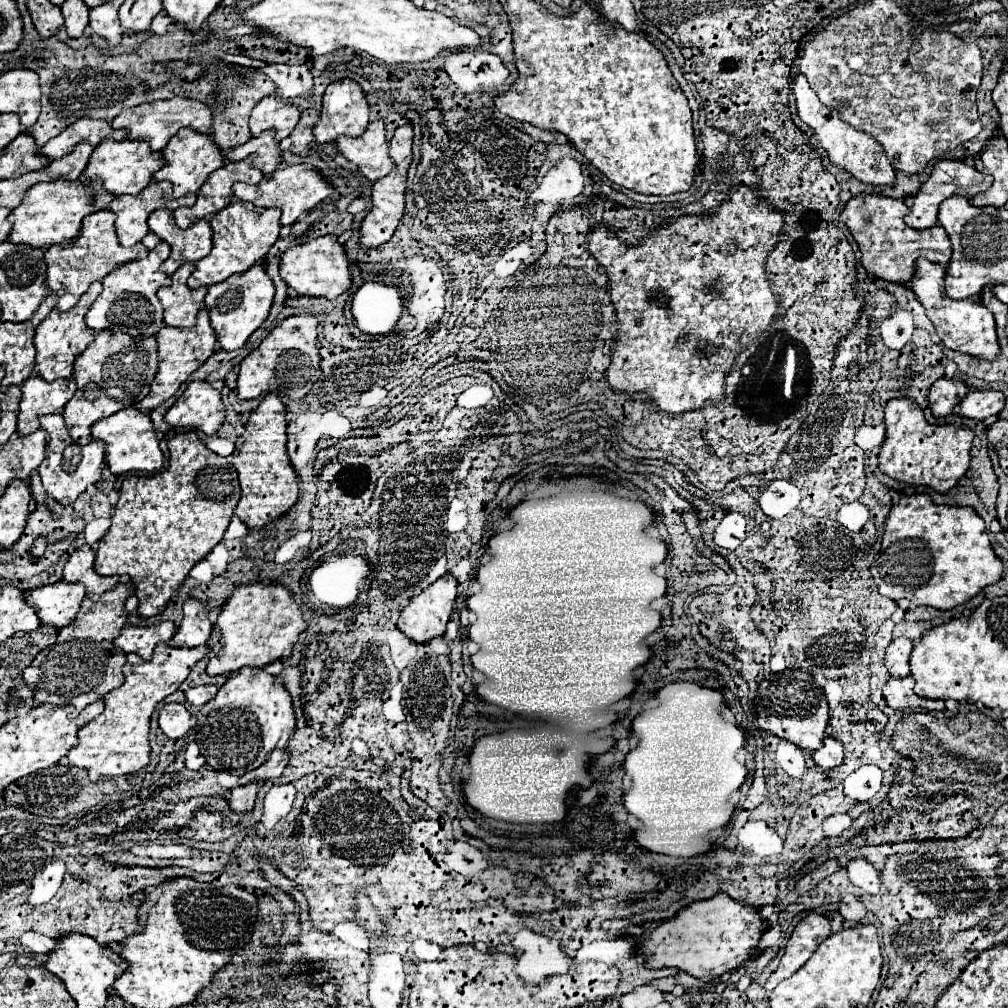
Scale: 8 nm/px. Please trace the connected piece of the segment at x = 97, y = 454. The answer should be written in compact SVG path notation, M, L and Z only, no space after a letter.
M92 440L86 446L72 442L72 444L62 446L62 448L48 442L46 444L46 460L38 468L46 492L50 496L54 496L60 504L66 504L66 506L72 504L90 484L96 484L102 478L104 450L106 450L106 444L102 444L102 440Z

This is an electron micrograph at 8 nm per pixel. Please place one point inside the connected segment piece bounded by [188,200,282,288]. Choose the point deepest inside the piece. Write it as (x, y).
(243, 234)

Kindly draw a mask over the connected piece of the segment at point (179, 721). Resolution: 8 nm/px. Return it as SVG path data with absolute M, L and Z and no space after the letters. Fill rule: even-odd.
M164 704L160 708L158 724L168 738L176 740L190 730L190 712L184 704Z

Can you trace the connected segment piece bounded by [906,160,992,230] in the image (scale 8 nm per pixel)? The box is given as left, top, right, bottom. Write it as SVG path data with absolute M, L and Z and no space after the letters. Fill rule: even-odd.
M940 160L934 164L934 170L930 174L930 178L920 186L918 194L914 196L914 202L912 202L912 208L910 212L906 214L906 224L910 228L916 228L916 230L924 230L924 228L930 228L936 224L936 216L938 216L938 206L950 198L950 196L966 196L966 198L972 198L984 190L988 190L992 184L992 176L986 176L982 172L978 172L974 166L968 166L964 164L962 160Z

